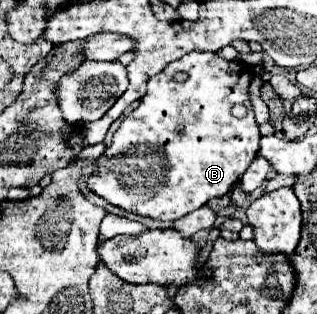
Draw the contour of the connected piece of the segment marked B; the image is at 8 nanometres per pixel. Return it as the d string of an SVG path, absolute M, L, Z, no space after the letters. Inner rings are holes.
M189 53L169 63L149 81L141 105L123 119L113 135L113 143L101 155L113 157L113 153L121 153L121 149L129 149L129 145L157 145L157 149L169 157L169 185L165 185L165 189L137 189L137 193L125 193L125 189L117 185L117 177L113 177L113 181L105 177L101 189L97 189L97 185L87 185L87 189L125 213L157 221L181 219L209 199L227 195L259 153L261 135L247 93L251 79L253 69L249 65L225 61L217 53ZM177 73L185 73L187 81L179 83L175 79ZM237 103L247 107L243 119L231 113L231 107Z

